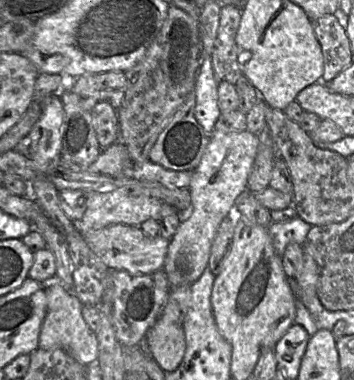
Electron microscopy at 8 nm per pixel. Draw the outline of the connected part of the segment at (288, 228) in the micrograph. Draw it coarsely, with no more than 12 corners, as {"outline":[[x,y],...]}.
{"outline":[[298,215],[272,222],[268,232],[281,257],[289,243],[303,245],[312,225]]}

